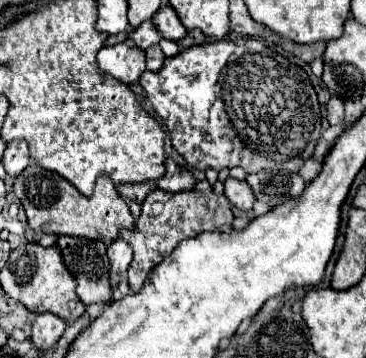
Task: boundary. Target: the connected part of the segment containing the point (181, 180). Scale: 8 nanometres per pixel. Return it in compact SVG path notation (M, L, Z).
M171 158L165 160L165 168L167 168L165 176L157 182L157 186L161 190L165 190L165 192L191 192L195 188L197 180L193 178L193 174L187 168L179 166Z

